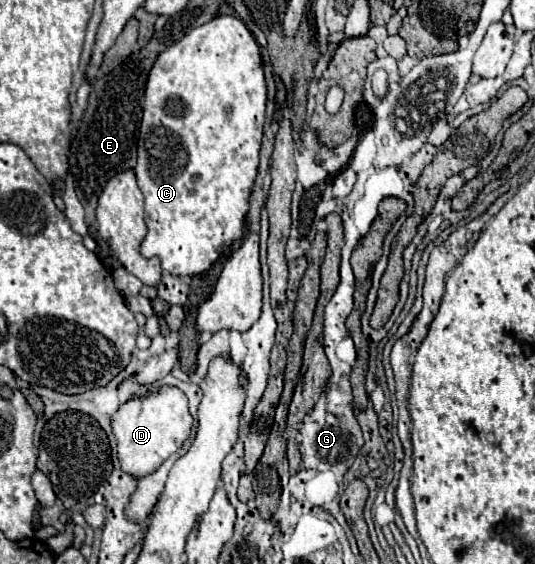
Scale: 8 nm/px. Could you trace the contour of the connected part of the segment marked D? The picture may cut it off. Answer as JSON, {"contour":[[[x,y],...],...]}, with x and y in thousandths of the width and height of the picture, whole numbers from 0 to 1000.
{"contour":[[[308,683],[271,704],[245,704],[234,711],[211,736],[207,754],[222,785],[226,832],[260,849],[290,835],[316,807],[338,796],[342,782],[353,775],[361,739],[353,736],[346,697],[335,686]]]}

